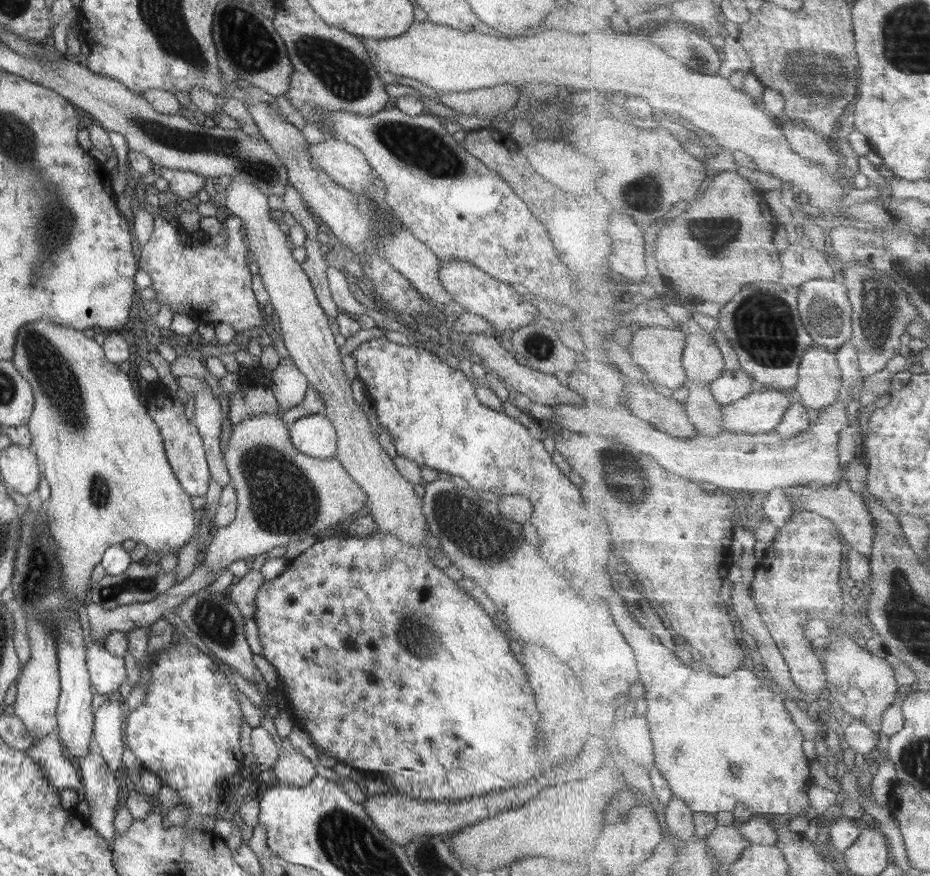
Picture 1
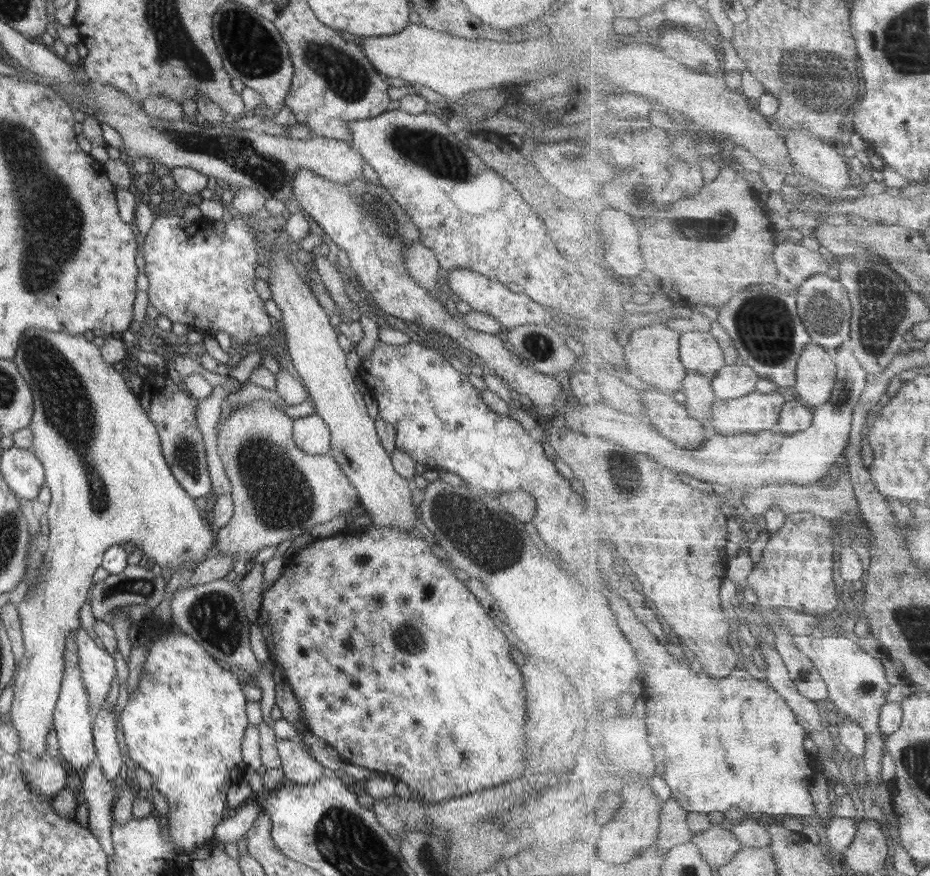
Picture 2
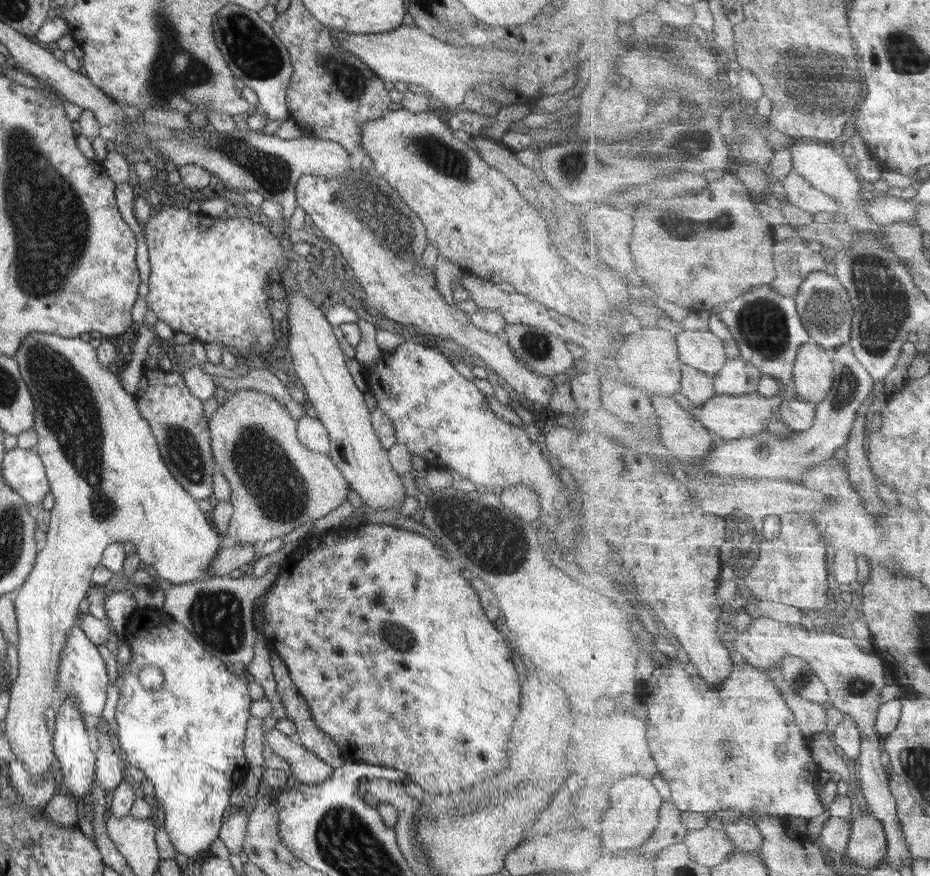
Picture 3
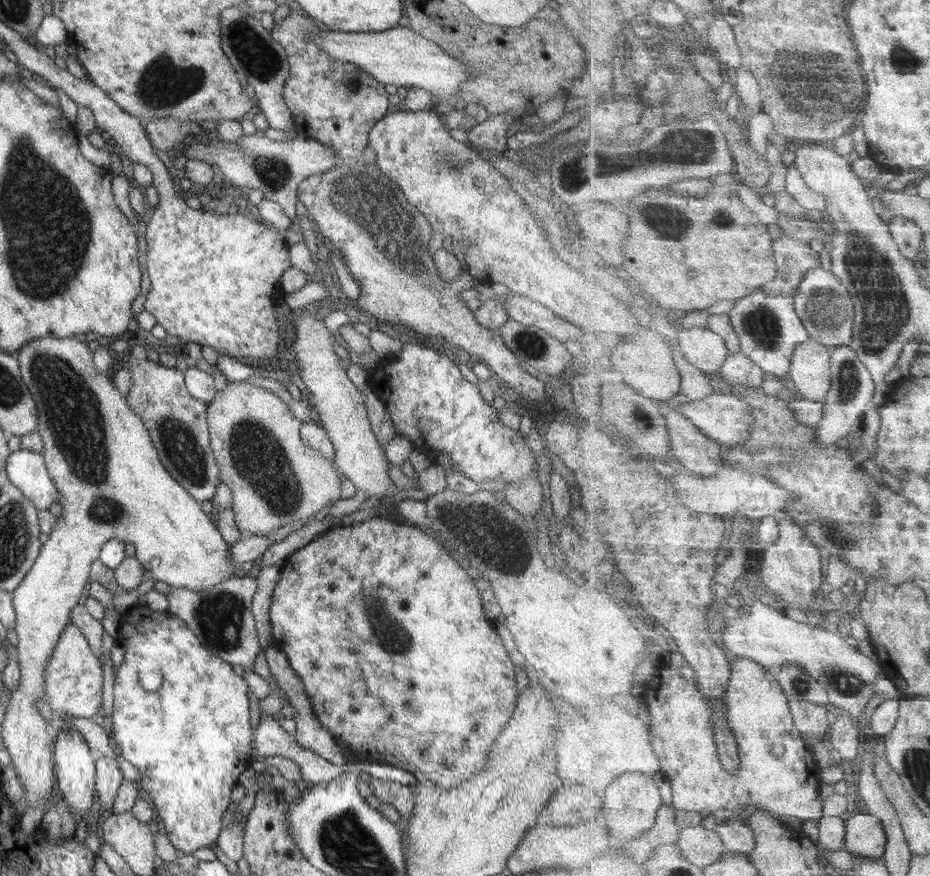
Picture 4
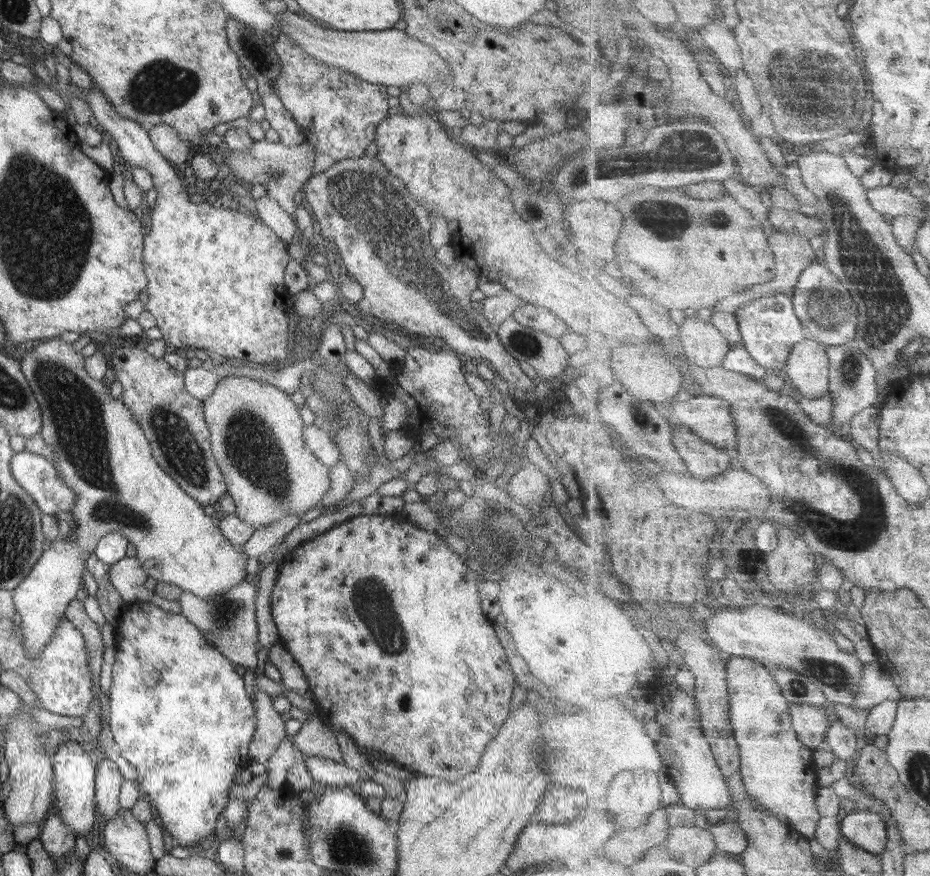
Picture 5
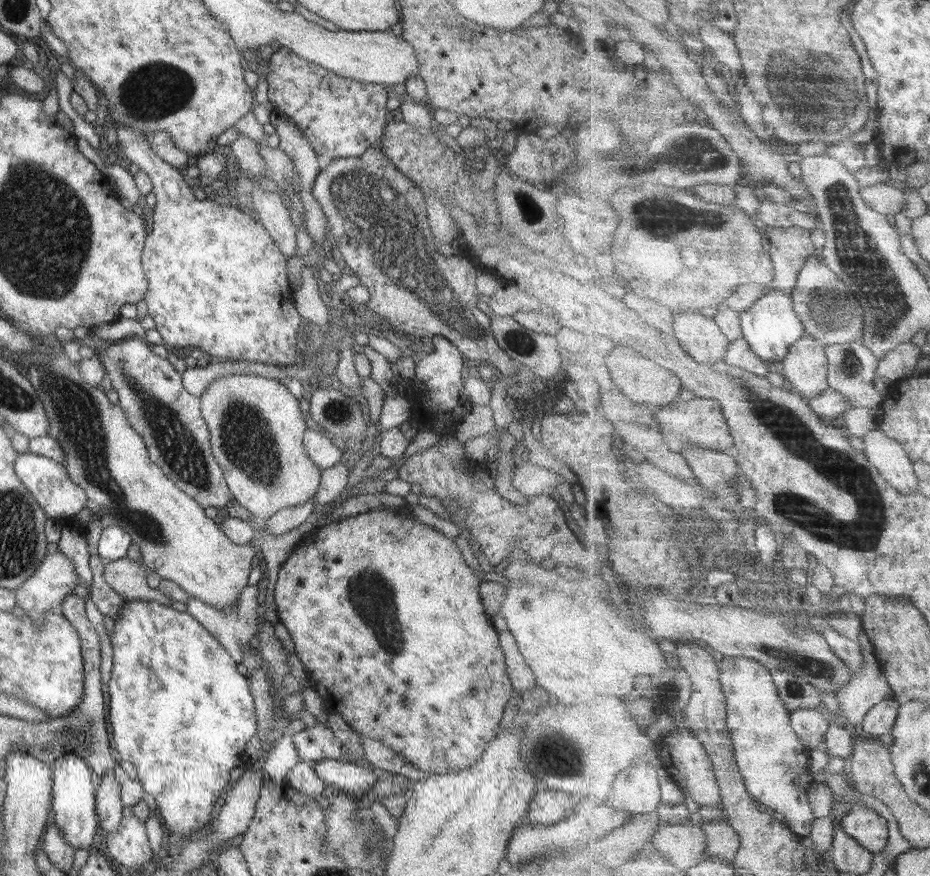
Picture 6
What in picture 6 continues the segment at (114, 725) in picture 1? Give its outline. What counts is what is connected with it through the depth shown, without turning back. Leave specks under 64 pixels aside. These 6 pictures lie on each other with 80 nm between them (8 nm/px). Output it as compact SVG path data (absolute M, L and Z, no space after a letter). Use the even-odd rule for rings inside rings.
M105 769L100 776L99 787L94 794L95 813L101 830L109 836L113 833L122 816L120 783L115 780L113 769Z

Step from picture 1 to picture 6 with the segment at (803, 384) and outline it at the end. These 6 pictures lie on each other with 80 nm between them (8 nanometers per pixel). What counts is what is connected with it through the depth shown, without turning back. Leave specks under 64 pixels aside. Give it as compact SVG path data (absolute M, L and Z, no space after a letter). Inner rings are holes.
M805 335L789 348L787 357L777 369L797 393L809 400L823 395L830 388L828 367L824 344Z

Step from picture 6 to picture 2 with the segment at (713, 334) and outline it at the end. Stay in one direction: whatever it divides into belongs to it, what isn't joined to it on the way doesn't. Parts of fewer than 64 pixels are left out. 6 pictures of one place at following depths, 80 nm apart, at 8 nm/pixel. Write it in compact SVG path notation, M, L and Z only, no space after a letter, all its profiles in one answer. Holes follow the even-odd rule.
M682 326L681 361L687 371L697 371L714 379L726 366L720 340L712 332L691 331Z

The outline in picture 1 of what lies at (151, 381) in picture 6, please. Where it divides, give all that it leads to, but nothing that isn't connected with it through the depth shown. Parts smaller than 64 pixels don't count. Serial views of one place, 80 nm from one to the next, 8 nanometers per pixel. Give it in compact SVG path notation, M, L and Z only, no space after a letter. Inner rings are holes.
M159 380L149 383L147 392L143 395L146 398L145 410L162 436L165 458L180 487L187 496L203 496L207 490L210 475L204 458L201 437L191 423L189 406L183 408L179 399L162 386Z

